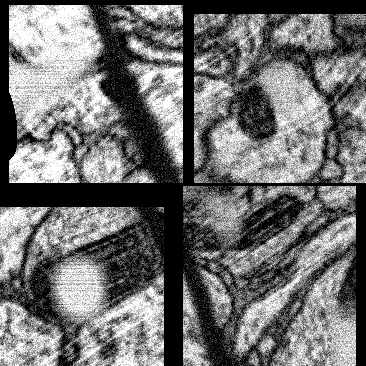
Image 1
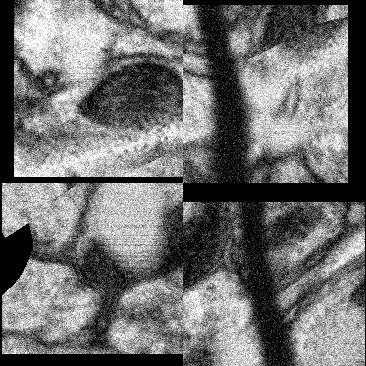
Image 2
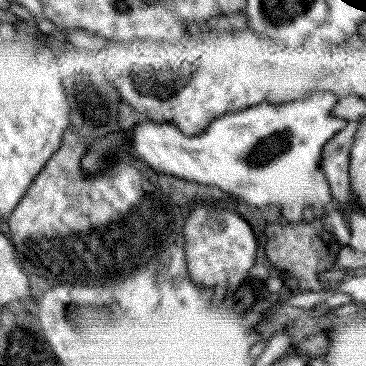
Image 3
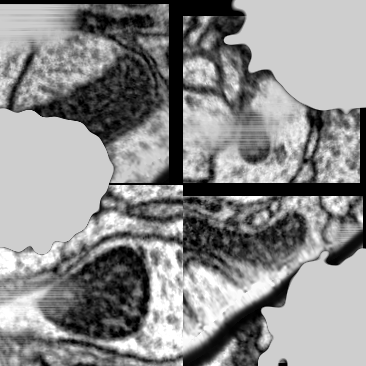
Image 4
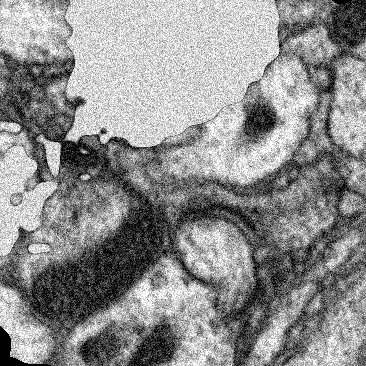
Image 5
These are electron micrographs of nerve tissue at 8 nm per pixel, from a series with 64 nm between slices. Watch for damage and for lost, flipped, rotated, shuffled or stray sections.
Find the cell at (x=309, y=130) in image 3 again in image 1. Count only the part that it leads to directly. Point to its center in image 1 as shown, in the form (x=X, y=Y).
(x=277, y=137)

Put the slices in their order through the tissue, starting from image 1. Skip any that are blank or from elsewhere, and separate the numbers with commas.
1, 4, 2, 5, 3

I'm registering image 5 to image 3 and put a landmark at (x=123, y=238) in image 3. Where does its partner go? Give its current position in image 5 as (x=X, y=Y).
(x=112, y=264)

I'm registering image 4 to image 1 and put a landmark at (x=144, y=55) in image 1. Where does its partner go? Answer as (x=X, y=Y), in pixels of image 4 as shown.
(x=133, y=232)

